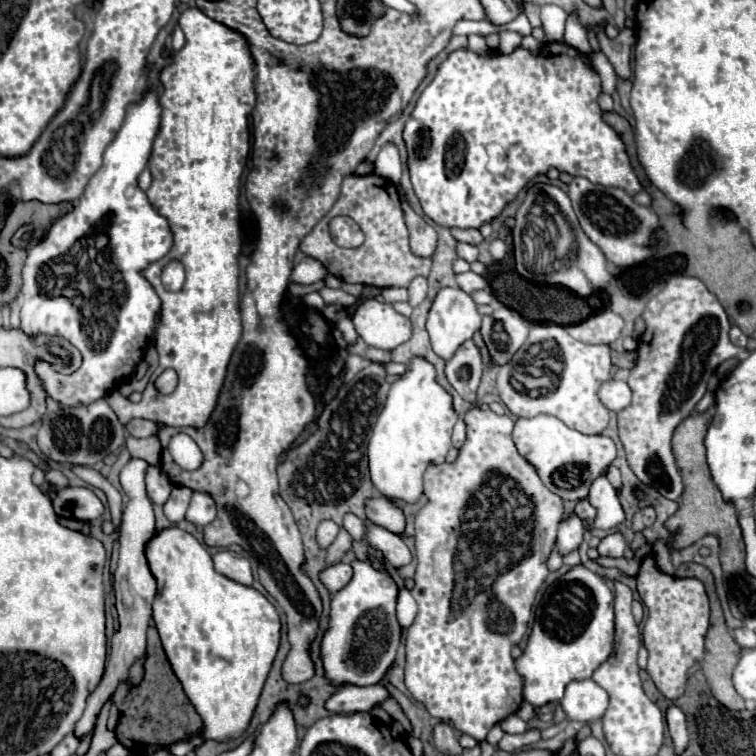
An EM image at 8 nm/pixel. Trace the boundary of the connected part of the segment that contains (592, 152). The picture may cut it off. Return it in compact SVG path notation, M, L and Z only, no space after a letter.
M548 43L540 55L532 55L524 49L516 49L512 55L498 55L498 57L482 57L472 53L470 49L458 49L454 53L450 53L450 57L438 67L438 73L434 77L434 81L422 91L416 109L412 111L412 115L406 121L404 127L404 141L408 147L408 169L410 169L410 179L416 191L416 197L420 199L420 205L426 213L426 217L430 217L432 221L436 221L442 227L460 227L460 229L468 229L474 227L478 229L482 223L490 223L494 217L500 215L500 211L504 209L506 203L514 201L518 191L522 187L526 187L526 183L538 175L538 173L546 173L550 167L556 167L558 171L566 171L570 175L582 175L592 183L604 185L604 187L618 187L624 189L628 195L636 195L638 191L642 191L642 185L630 165L626 147L622 143L622 139L618 137L618 133L602 119L602 109L598 107L598 95L600 95L600 77L598 73L586 63L586 59L570 45L566 43Z

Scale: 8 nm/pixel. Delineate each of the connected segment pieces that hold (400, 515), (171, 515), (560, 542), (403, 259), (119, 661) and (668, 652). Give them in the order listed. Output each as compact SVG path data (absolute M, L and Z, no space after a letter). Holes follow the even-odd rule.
M384 495L366 499L366 517L374 525L380 525L400 537L404 535L404 529L406 529L404 511L392 499Z
M174 485L172 495L170 495L170 499L166 501L166 505L164 505L164 515L168 517L170 523L178 523L178 521L184 519L186 509L188 509L188 505L190 505L190 497L192 497L192 491L190 491L190 489Z
M572 515L568 521L562 521L558 527L558 539L556 539L558 553L568 555L576 551L582 543L582 533L584 533L582 521L576 515Z
M374 173L370 175L346 175L342 179L342 191L340 199L334 203L334 207L328 211L326 219L320 219L320 223L312 229L306 239L300 243L300 251L308 257L318 259L328 273L334 277L346 281L346 283L362 283L362 285L374 285L374 287L408 287L408 283L416 275L428 275L432 261L414 257L408 245L408 231L404 225L404 213L400 207L400 197L392 181L378 177ZM336 215L348 215L352 217L360 229L364 231L366 239L358 249L340 249L334 245L328 233L328 221Z
M130 459L124 469L120 471L120 483L124 493L130 497L128 505L124 507L124 519L122 519L122 529L120 529L120 559L118 559L118 569L114 573L114 589L116 589L116 609L118 609L118 617L120 617L120 631L114 633L112 637L112 647L110 647L110 659L104 671L102 681L98 683L96 691L88 697L86 709L80 717L80 721L76 723L76 735L84 737L96 723L96 717L102 709L102 705L110 699L112 691L116 691L116 687L120 685L120 681L126 679L130 665L144 655L146 649L146 631L150 625L150 617L152 617L152 601L156 597L156 579L148 567L148 559L144 555L146 545L150 543L150 539L158 533L156 531L156 521L154 521L154 511L152 511L152 501L146 495L146 485L144 485L144 477L146 477L146 469L148 463L144 459Z
M648 555L638 573L638 593L648 607L648 619L644 623L644 645L648 649L648 675L666 699L678 699L686 687L688 669L704 655L704 635L708 631L708 597L702 581L678 579L658 571L654 557Z

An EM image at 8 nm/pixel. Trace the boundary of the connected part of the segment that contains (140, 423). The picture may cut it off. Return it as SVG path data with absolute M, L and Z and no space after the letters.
M132 419L126 429L130 431L130 435L134 437L148 437L148 435L158 435L158 425L154 421L148 419Z

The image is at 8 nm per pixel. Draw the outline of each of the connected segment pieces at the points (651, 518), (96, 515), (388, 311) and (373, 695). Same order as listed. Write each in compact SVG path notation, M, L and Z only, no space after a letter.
M644 507L644 509L640 509L640 511L634 515L634 519L632 519L632 529L634 529L634 533L640 533L642 529L650 527L654 521L656 521L656 511L654 511L652 507Z
M66 487L66 489L52 489L50 499L54 503L54 511L60 517L74 517L80 521L94 521L100 519L104 513L102 501L94 495L92 489L86 487Z
M376 299L362 301L352 315L352 323L356 333L378 349L392 351L412 335L410 319L396 313L390 303L380 303Z
M346 685L340 687L330 701L326 703L326 709L330 713L356 713L356 711L370 711L374 705L386 701L390 697L390 691L382 685L370 685L370 687L354 687Z

